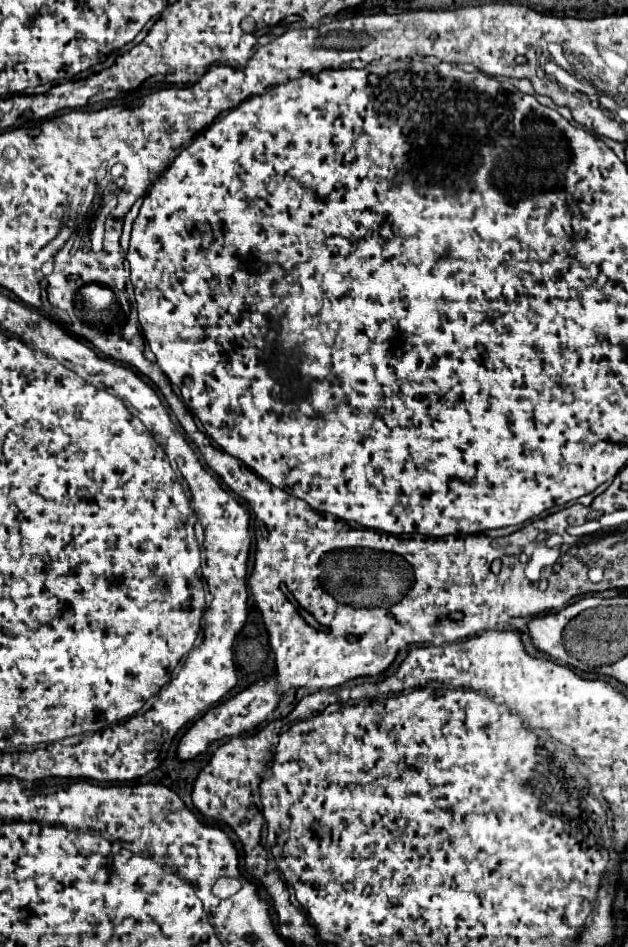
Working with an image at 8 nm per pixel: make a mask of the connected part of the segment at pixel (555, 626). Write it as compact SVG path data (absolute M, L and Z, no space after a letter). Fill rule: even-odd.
M585 596L573 604L569 604L567 608L547 614L543 618L535 618L529 622L529 634L533 638L533 644L547 652L551 658L555 660L563 660L565 664L571 664L573 668L583 670L583 662L575 662L575 658L571 658L571 654L567 654L567 648L563 646L563 626L567 626L567 622L571 618L575 618L575 614L593 608L593 606L601 606L603 598L597 596Z

